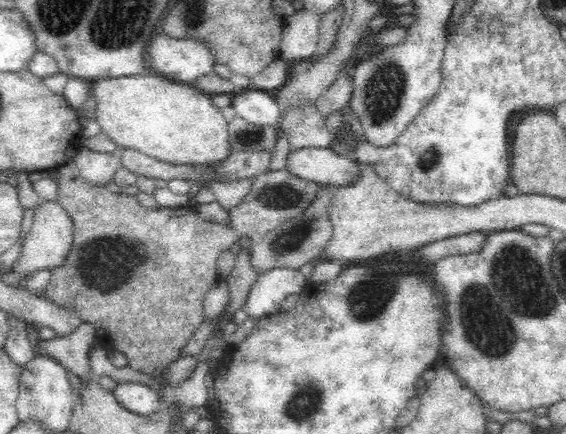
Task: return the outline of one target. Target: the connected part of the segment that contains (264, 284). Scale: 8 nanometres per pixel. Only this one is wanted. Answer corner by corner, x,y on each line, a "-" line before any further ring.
275,267
265,273
258,274
257,281
248,293
244,311
252,319
261,319
278,312
281,302
288,295
300,294
308,278
297,269

